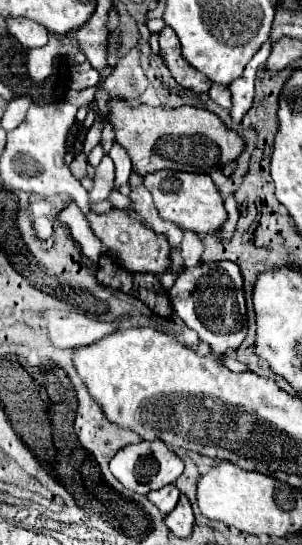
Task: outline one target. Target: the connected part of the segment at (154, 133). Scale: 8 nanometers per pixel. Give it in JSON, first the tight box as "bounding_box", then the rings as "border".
{"bounding_box":[108,99,244,177],"border":[[[110,99],[108,121],[114,129],[114,141],[130,155],[132,171],[142,177],[144,173],[156,173],[160,169],[210,173],[210,169],[234,161],[244,149],[244,141],[238,133],[226,129],[214,113],[198,107],[164,109],[144,103],[132,105],[124,99]]]}

